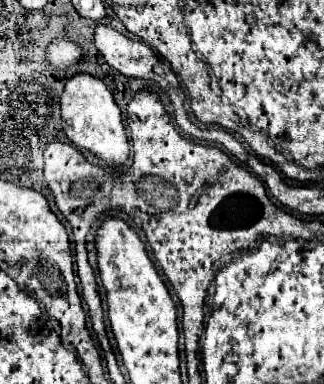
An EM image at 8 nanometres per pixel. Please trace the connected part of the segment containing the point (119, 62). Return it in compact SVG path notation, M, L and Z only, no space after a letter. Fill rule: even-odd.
M98 24L96 26L96 48L100 50L100 54L104 56L104 60L114 68L118 70L120 74L128 76L128 78L140 78L140 80L146 80L146 82L152 82L156 84L158 88L161 88L168 96L171 103L174 105L173 117L179 128L182 128L188 136L192 138L198 138L198 140L204 140L204 142L214 142L214 144L222 144L232 156L236 156L240 162L242 162L242 150L244 146L226 130L200 130L196 128L196 125L192 123L184 107L184 96L180 91L181 85L178 86L178 80L174 76L174 72L170 70L168 64L164 64L148 44L140 42L140 40L132 40L132 38L126 38L124 34L104 26L104 24Z

